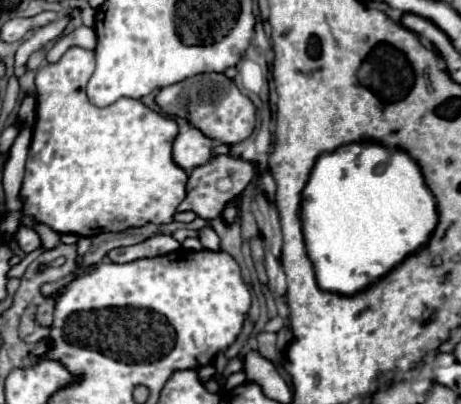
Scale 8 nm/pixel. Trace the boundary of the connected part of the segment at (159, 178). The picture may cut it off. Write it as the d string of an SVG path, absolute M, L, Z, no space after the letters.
M70 48L56 64L46 64L36 74L36 122L20 190L24 214L40 224L48 224L58 234L90 238L100 232L122 232L150 222L172 222L176 206L186 196L188 180L188 174L172 160L172 142L178 134L176 122L152 112L134 98L122 98L106 108L96 108L86 98L92 68L92 50Z

